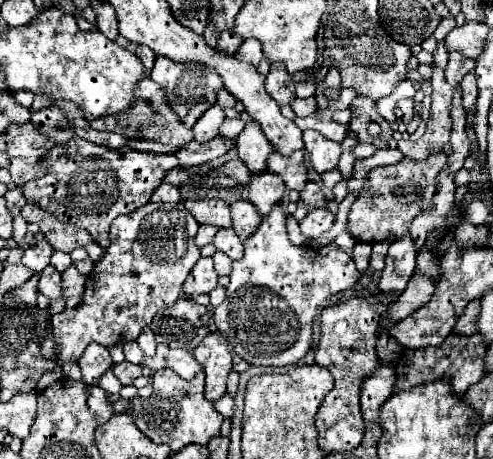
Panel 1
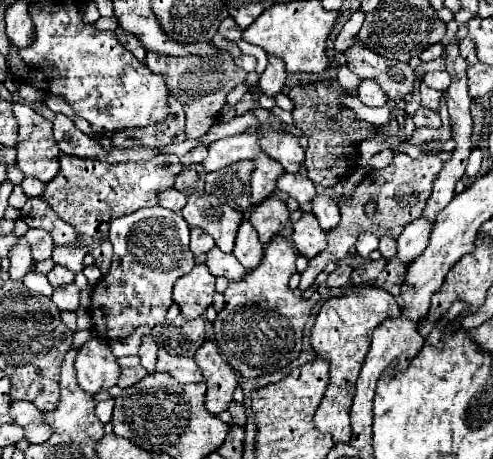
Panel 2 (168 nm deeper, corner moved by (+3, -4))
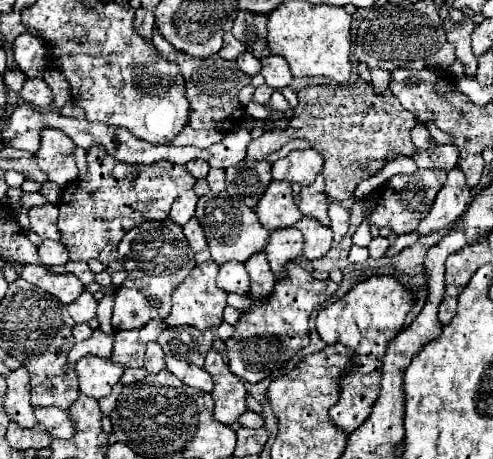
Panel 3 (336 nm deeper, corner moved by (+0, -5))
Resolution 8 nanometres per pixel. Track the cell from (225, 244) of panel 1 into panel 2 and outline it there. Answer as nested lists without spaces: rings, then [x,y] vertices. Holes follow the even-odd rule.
[[[218,247],[208,251],[206,265],[214,277],[226,277],[228,281],[240,281],[240,277],[246,275],[246,271],[244,271],[244,267],[240,267],[238,259],[234,255],[222,253]]]

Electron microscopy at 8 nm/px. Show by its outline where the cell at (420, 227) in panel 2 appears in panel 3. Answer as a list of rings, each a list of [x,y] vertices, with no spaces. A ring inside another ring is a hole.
[[[451,168],[429,216],[419,222],[417,234],[425,236],[453,224],[463,214],[463,208],[467,208],[467,200],[471,200],[471,192],[465,184],[465,174],[459,168]]]

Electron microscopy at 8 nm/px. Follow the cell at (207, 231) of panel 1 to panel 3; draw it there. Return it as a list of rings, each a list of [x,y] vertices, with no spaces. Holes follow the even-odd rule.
[[[191,218],[191,220],[183,226],[183,232],[185,232],[185,238],[189,240],[189,246],[193,248],[193,252],[207,250],[207,238],[205,238],[205,232],[203,232],[203,228],[199,226],[199,222],[197,222],[195,218]]]

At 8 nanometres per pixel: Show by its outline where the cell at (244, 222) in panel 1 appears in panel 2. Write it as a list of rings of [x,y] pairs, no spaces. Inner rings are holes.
[[[248,219],[242,221],[242,225],[238,229],[234,257],[244,265],[246,271],[256,269],[264,257],[264,245],[260,245],[256,229],[252,227],[252,223]]]

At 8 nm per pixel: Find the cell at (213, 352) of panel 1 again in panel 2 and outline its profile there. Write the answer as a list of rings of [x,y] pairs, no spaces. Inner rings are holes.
[[[206,341],[194,357],[196,365],[200,367],[204,381],[206,381],[206,409],[212,415],[218,415],[228,409],[232,403],[234,389],[238,387],[238,375],[232,371],[232,367],[220,357],[216,345],[212,341]]]

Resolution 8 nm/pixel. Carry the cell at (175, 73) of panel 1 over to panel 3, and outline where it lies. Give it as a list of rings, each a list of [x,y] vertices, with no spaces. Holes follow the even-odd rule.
[[[159,32],[153,34],[153,44],[155,44],[157,54],[161,58],[165,58],[169,62],[177,62],[177,66],[185,78],[185,96],[191,104],[191,112],[189,112],[189,126],[191,128],[195,128],[195,130],[219,128],[221,132],[229,132],[231,128],[241,124],[245,110],[237,98],[237,92],[243,86],[247,86],[251,82],[251,78],[239,70],[235,60],[223,60],[219,54],[207,56],[207,58],[187,56],[185,52],[171,48],[171,44],[167,44],[167,40],[163,40],[159,36]]]

